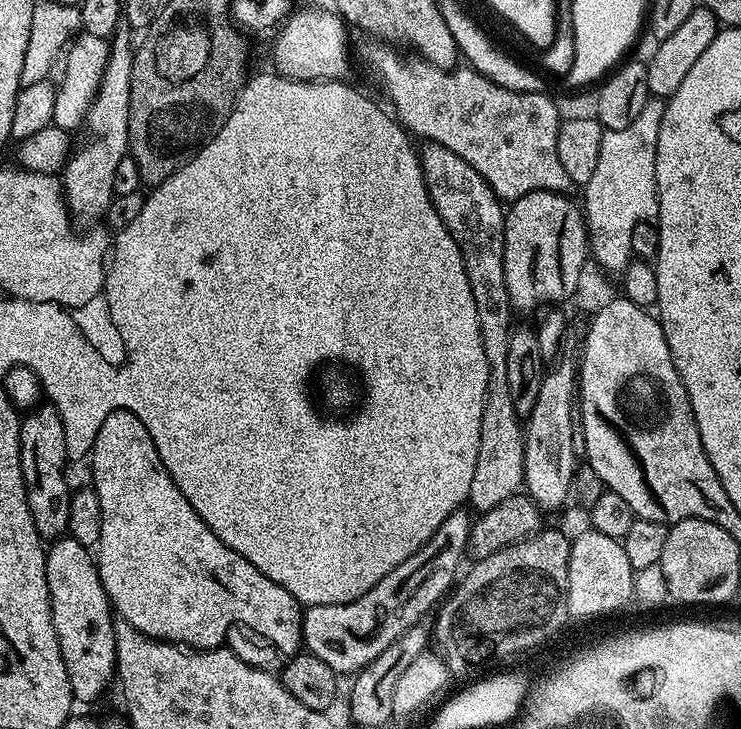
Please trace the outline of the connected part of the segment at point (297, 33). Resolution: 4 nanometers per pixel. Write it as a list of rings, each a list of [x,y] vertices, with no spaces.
[[[325,8],[295,11],[279,27],[275,33],[276,45],[272,48],[274,68],[279,75],[292,80],[344,80],[347,77],[349,29],[341,16]]]

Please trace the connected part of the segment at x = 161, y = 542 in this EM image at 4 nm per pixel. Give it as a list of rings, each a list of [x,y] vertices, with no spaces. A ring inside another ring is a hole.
[[[119,408],[118,411],[108,415],[106,422],[102,422],[96,440],[92,444],[91,460],[92,481],[90,484],[102,510],[102,534],[94,559],[96,567],[100,569],[100,581],[108,595],[108,603],[112,605],[115,615],[119,619],[130,622],[130,626],[134,626],[142,634],[151,636],[153,640],[166,640],[173,644],[190,644],[194,648],[221,647],[225,643],[224,624],[245,624],[250,631],[257,632],[264,640],[269,640],[284,655],[284,658],[291,658],[301,651],[304,638],[301,604],[289,592],[282,590],[282,586],[270,582],[270,578],[266,578],[266,574],[262,574],[262,570],[258,570],[258,566],[250,566],[250,562],[246,562],[246,558],[242,558],[242,554],[230,550],[230,546],[221,542],[214,534],[214,530],[210,530],[210,526],[206,526],[206,522],[202,522],[202,518],[198,518],[194,506],[190,506],[190,502],[186,502],[182,490],[178,490],[178,486],[170,478],[166,466],[162,466],[162,458],[158,458],[154,438],[150,438],[146,426],[142,426],[142,422],[138,422],[138,418],[134,414]]]

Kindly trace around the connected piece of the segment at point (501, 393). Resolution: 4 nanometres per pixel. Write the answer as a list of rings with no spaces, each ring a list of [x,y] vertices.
[[[425,143],[419,149],[420,165],[424,171],[424,181],[432,199],[432,205],[438,210],[438,216],[450,230],[454,242],[458,242],[462,262],[466,266],[466,278],[470,278],[470,294],[474,294],[474,306],[478,306],[478,330],[482,338],[482,350],[488,363],[488,385],[486,386],[485,404],[482,406],[482,430],[478,441],[478,462],[474,466],[474,479],[470,481],[469,505],[476,507],[477,513],[498,506],[498,502],[506,502],[506,498],[517,495],[524,483],[524,424],[522,418],[514,410],[514,398],[510,398],[510,382],[506,382],[506,354],[510,350],[510,334],[514,327],[514,309],[510,302],[510,290],[506,290],[506,270],[504,269],[504,217],[505,205],[496,197],[494,190],[470,166],[470,162],[462,162],[458,154],[446,150],[446,146]]]

